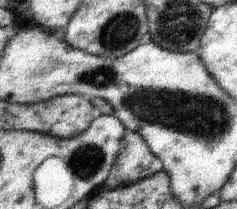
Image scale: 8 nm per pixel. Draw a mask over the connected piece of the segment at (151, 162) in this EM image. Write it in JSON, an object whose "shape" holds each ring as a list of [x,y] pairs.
{"shape":[[[128,130],[102,189],[112,190],[137,183],[162,171],[163,164],[152,154],[144,139],[138,133]]]}

